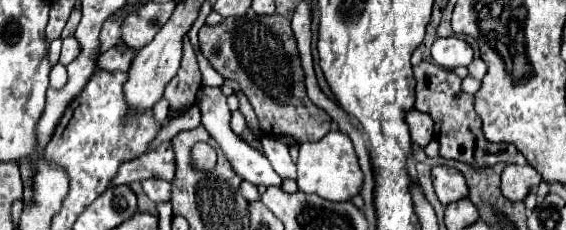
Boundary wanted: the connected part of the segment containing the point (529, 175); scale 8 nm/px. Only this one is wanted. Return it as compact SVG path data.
M505 165L501 175L501 193L511 201L523 201L531 189L541 183L541 175L531 165Z

